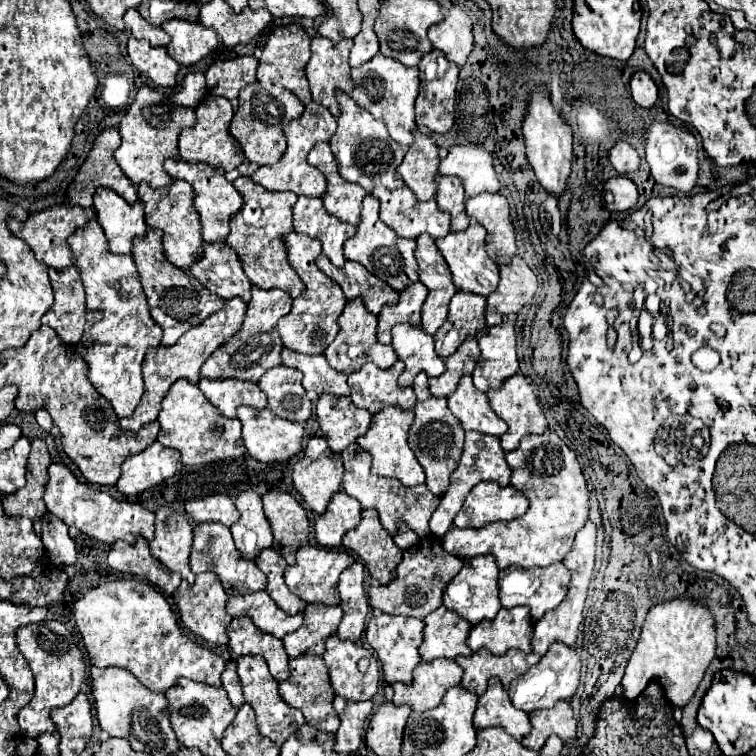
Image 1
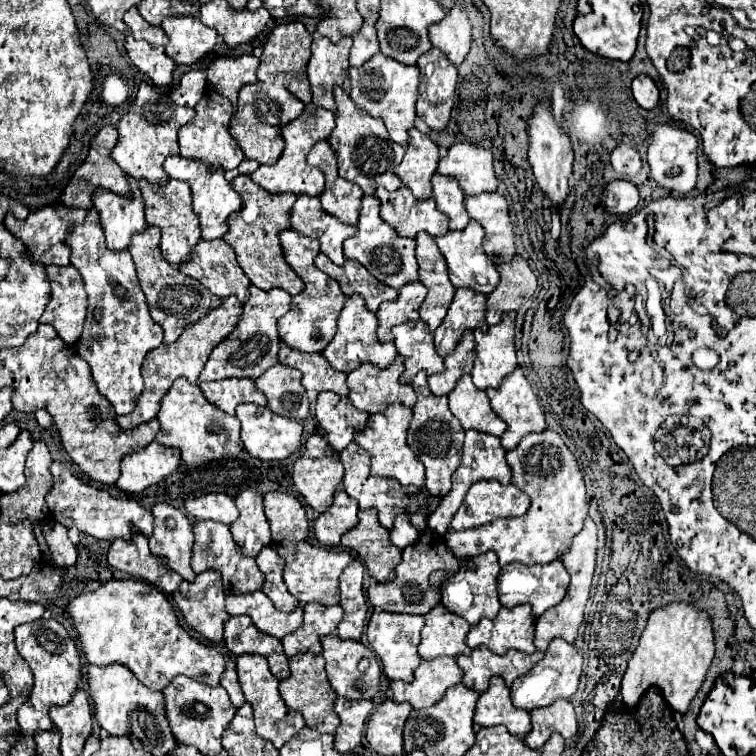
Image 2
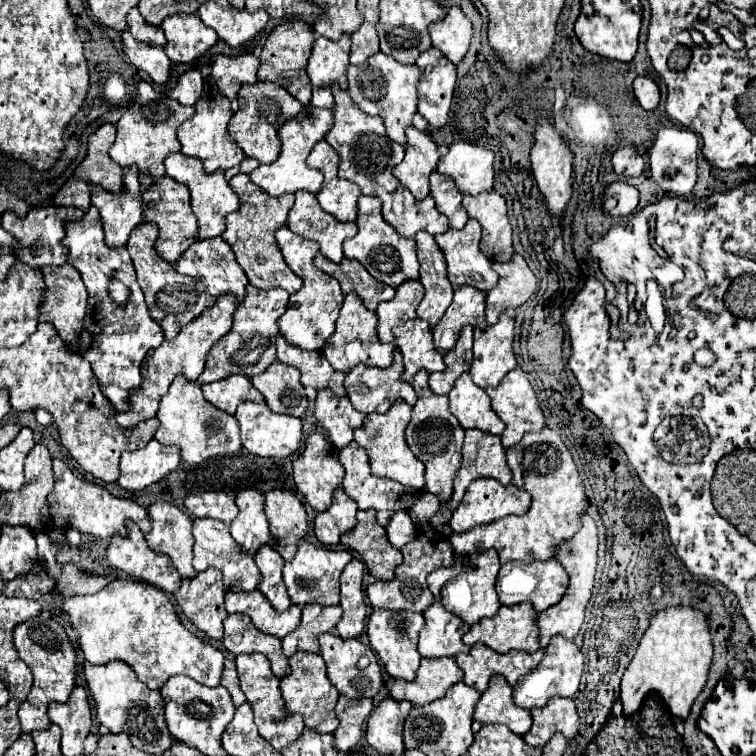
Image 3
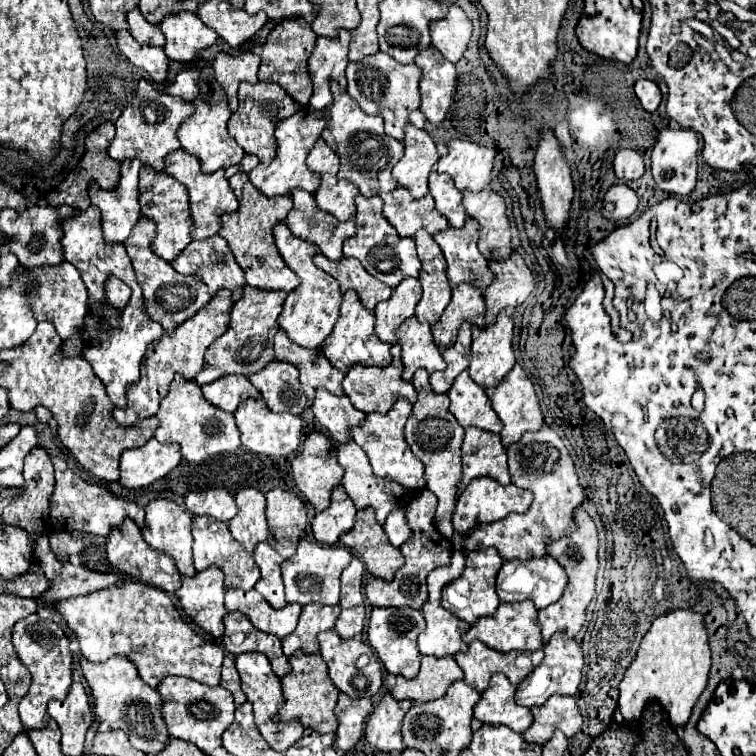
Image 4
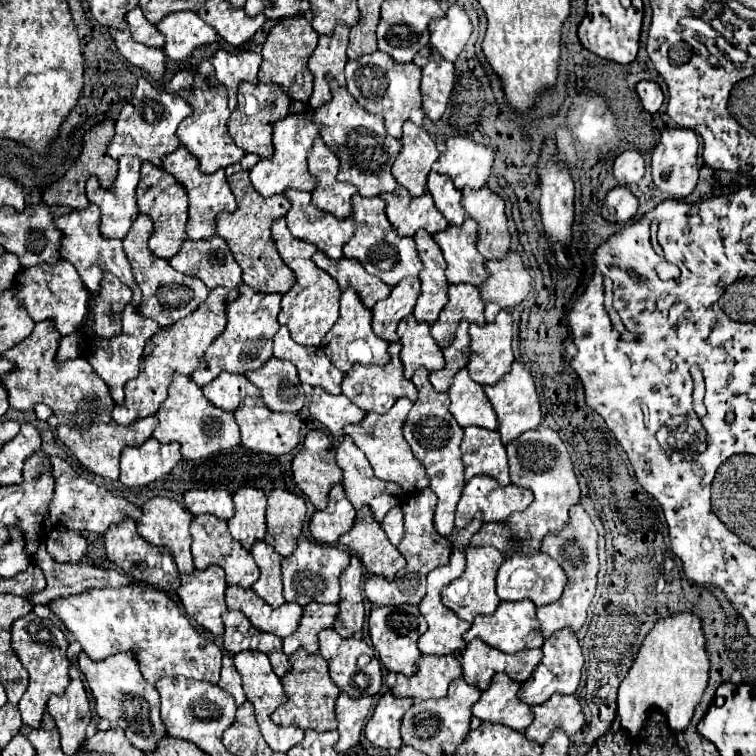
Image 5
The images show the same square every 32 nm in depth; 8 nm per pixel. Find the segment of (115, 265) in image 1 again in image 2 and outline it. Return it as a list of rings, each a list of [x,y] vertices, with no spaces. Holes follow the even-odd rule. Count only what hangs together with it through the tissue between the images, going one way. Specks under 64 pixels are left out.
[[[90,208],[86,220],[92,220],[92,228],[88,228],[88,224],[76,226],[76,232],[68,234],[68,246],[72,248],[72,266],[76,266],[76,270],[80,272],[88,294],[86,324],[76,350],[90,364],[92,378],[96,380],[100,394],[110,400],[116,414],[128,414],[134,408],[136,396],[142,388],[142,360],[148,350],[162,344],[162,328],[150,318],[148,304],[144,300],[144,292],[140,290],[130,254],[126,250],[108,250],[96,208]],[[116,282],[120,282],[128,290],[124,300],[118,300],[112,294],[112,284]]]

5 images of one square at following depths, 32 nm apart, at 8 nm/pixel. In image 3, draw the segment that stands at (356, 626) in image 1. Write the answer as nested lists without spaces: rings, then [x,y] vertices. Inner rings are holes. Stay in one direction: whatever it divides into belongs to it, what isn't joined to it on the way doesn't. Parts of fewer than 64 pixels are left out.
[[[354,558],[340,576],[340,606],[344,610],[336,626],[340,638],[356,638],[364,630],[366,602],[364,602],[362,576],[364,564],[358,558]]]

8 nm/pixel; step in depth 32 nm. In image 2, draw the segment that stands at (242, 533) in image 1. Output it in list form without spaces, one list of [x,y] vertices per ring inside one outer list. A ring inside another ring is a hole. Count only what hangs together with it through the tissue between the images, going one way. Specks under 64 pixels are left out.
[[[244,490],[236,496],[236,506],[240,516],[230,524],[234,542],[246,556],[256,556],[262,546],[270,544],[270,526],[262,510],[262,494],[254,490]]]

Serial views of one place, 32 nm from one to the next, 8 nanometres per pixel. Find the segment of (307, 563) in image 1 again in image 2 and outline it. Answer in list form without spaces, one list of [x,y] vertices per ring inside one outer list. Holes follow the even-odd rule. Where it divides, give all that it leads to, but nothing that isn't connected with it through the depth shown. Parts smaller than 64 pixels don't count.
[[[300,542],[298,552],[292,564],[286,564],[284,568],[284,582],[288,586],[288,592],[298,600],[300,606],[308,602],[318,602],[322,606],[332,606],[340,602],[338,592],[338,576],[342,570],[354,560],[354,556],[348,550],[338,548],[326,548],[326,546],[314,546],[310,542]]]

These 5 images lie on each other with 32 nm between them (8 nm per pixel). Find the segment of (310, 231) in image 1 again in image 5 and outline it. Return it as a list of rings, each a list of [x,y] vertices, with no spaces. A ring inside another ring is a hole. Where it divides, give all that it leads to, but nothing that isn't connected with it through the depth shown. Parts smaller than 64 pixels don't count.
[[[286,190],[284,196],[290,200],[290,210],[286,214],[288,228],[292,236],[308,240],[326,252],[332,260],[342,258],[344,244],[352,238],[354,224],[352,218],[336,218],[312,206],[310,192]]]

